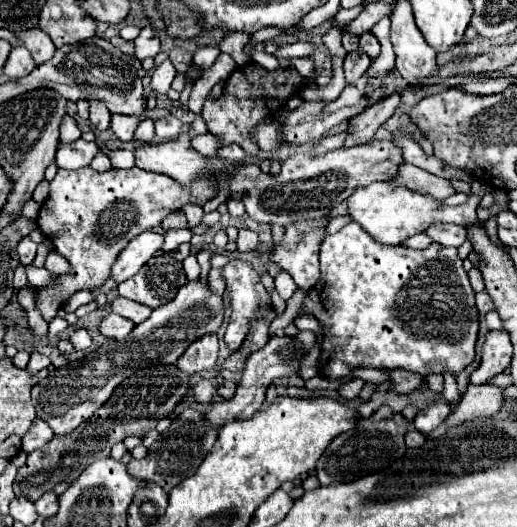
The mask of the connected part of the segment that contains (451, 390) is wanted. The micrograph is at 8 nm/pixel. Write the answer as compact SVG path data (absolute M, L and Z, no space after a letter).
M445 373L443 375L443 379L445 379L445 387L443 387L443 397L451 403L451 407L455 407L457 405L457 401L459 401L459 391L457 391L457 383L455 383L455 377L451 375L451 373Z

